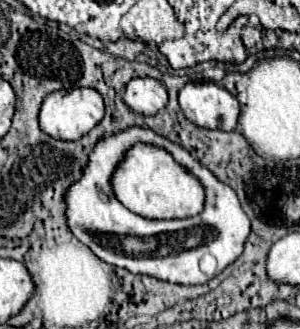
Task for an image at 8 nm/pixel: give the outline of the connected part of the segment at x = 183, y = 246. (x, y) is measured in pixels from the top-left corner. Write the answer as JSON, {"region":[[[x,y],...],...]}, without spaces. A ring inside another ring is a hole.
{"region":[[[130,128],[122,134],[114,134],[114,138],[106,138],[106,142],[98,142],[98,146],[94,146],[92,164],[86,166],[82,178],[66,192],[66,204],[66,216],[72,234],[98,258],[108,264],[122,266],[134,274],[154,276],[172,284],[204,284],[212,280],[242,254],[244,242],[250,234],[250,218],[244,214],[236,192],[214,178],[214,174],[210,174],[210,170],[182,150],[182,146],[172,144],[170,140],[154,134],[154,130],[146,128]],[[138,142],[166,150],[172,154],[176,164],[198,178],[206,190],[204,210],[198,216],[182,220],[148,220],[130,212],[118,202],[110,180],[128,150]]]}

